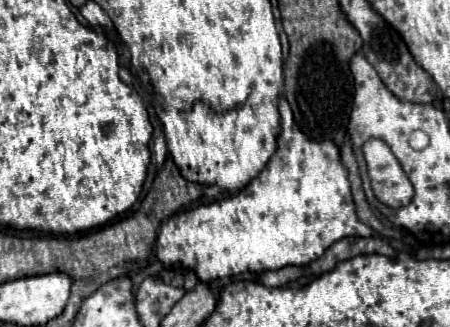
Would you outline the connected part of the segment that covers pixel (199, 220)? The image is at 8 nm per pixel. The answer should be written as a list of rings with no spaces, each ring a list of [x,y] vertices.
[[[280,99],[280,135],[276,143],[276,151],[268,165],[262,169],[262,173],[252,179],[246,189],[242,189],[238,195],[232,195],[228,199],[200,205],[190,211],[176,213],[166,220],[160,227],[158,243],[156,243],[156,255],[164,263],[164,267],[170,267],[174,263],[182,263],[186,269],[194,271],[198,279],[202,281],[214,281],[214,279],[226,279],[230,275],[240,273],[262,273],[262,271],[276,271],[288,265],[308,265],[314,259],[318,259],[332,243],[344,239],[344,237],[370,237],[372,229],[356,217],[356,207],[350,193],[350,181],[348,173],[340,163],[338,147],[332,141],[314,143],[294,125],[290,105],[286,99]]]

